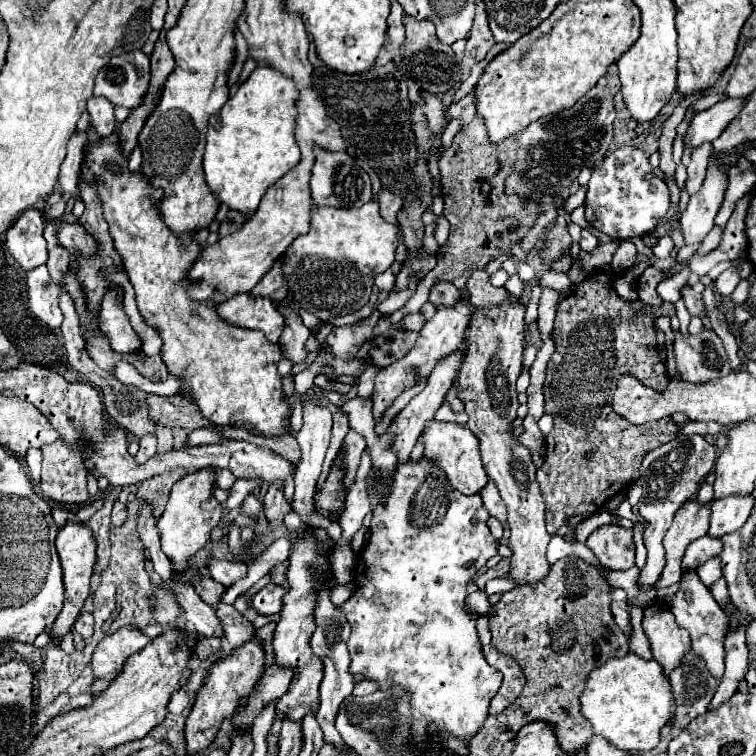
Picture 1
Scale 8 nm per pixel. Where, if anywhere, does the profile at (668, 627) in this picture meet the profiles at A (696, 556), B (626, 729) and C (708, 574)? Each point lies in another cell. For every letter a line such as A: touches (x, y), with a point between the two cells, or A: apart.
A: apart
B: touches (660, 667)
C: apart

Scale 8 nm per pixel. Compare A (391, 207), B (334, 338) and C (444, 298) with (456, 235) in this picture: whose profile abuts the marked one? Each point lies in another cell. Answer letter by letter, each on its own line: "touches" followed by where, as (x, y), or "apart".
A: apart
B: touches (374, 326)
C: touches (446, 281)

